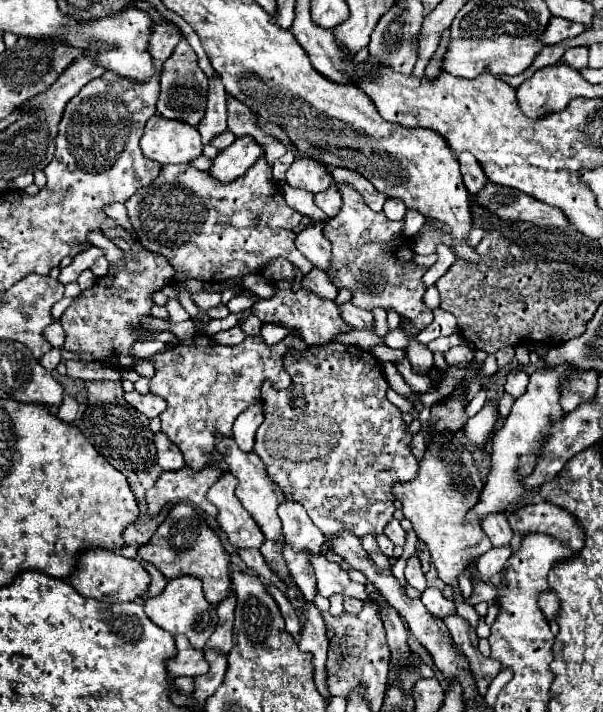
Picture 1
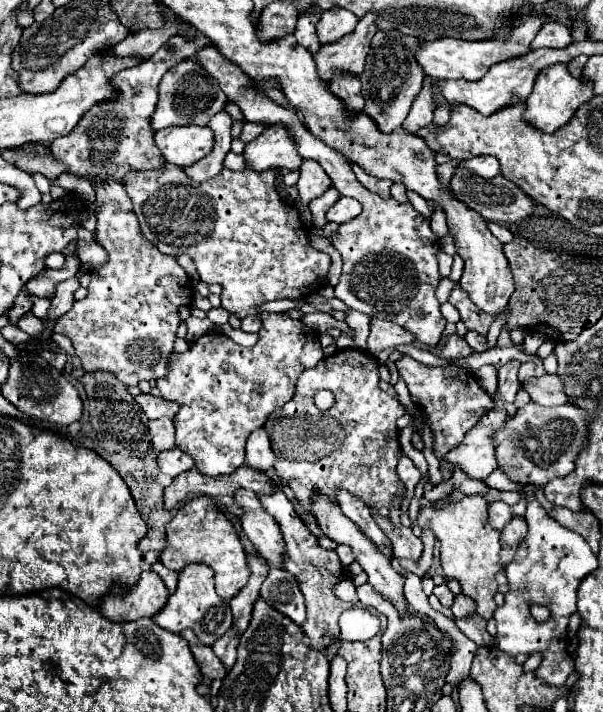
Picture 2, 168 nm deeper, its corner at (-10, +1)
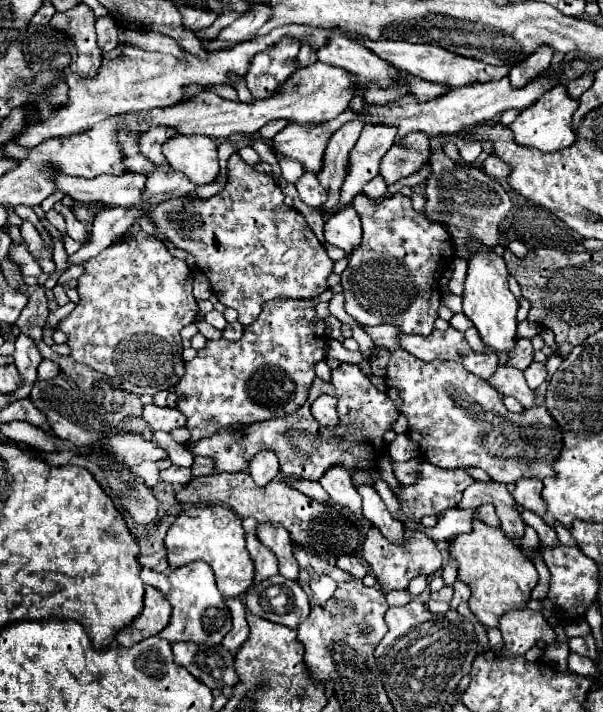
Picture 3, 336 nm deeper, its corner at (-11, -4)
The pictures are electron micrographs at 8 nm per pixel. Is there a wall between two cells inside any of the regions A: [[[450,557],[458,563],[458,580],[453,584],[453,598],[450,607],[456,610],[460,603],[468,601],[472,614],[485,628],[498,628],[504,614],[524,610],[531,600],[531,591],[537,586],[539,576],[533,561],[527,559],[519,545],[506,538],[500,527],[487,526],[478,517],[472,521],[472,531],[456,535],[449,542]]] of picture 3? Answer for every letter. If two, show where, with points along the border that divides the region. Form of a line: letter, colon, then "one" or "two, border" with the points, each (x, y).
A: two, border (458, 580), (460, 579), (470, 590), (468, 601)

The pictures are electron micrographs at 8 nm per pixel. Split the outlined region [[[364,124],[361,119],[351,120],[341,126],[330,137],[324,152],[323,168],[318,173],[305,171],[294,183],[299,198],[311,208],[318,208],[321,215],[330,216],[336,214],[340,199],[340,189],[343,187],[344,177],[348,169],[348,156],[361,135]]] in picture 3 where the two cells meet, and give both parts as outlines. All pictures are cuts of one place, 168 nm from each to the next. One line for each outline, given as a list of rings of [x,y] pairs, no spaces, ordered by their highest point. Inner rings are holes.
[[[361,119],[351,120],[341,126],[330,137],[324,152],[323,168],[317,173],[319,184],[327,192],[327,200],[318,208],[321,215],[336,214],[340,199],[340,189],[348,169],[348,156],[361,135],[364,124]]]
[[[305,171],[294,183],[299,198],[311,208],[320,208],[328,196],[325,188],[318,182],[317,173]]]

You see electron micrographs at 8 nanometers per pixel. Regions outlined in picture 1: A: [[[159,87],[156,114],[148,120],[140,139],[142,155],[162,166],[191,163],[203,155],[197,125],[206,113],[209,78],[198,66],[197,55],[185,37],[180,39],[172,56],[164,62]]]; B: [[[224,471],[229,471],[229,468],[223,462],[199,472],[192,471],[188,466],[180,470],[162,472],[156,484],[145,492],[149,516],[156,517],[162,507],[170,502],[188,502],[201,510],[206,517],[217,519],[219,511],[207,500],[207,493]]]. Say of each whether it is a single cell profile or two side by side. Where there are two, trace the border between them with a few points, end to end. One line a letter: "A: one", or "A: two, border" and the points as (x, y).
A: two, border (155, 115), (183, 121), (196, 127)
B: one

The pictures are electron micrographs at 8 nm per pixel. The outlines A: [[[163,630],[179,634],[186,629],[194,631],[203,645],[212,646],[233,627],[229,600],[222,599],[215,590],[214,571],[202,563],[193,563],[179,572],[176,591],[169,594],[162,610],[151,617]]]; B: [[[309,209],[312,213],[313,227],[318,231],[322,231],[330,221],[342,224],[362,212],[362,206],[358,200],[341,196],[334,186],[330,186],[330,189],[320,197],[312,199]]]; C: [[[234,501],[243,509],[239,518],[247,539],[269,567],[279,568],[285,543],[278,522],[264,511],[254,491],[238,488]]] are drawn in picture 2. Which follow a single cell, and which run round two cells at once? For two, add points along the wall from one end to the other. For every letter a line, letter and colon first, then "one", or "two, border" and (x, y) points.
A: one
B: two, border (341, 196), (327, 210), (325, 216), (328, 221)
C: one

